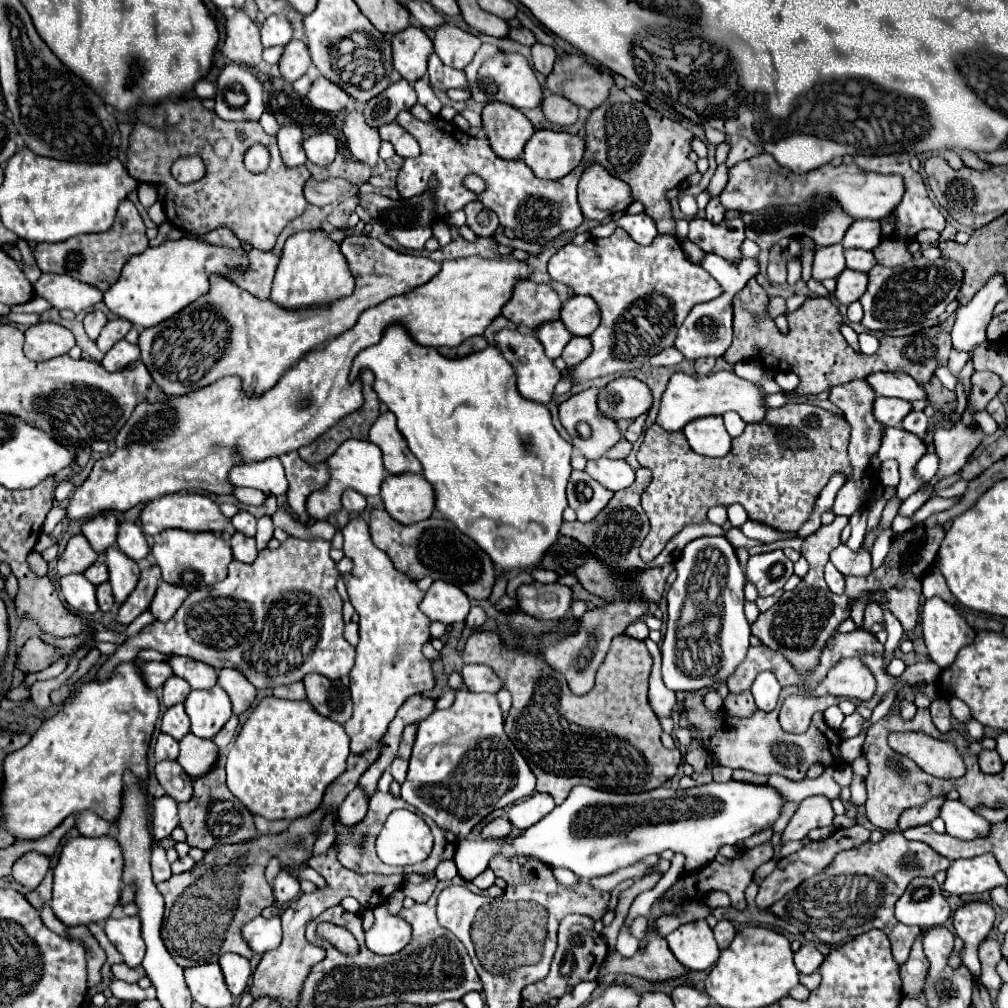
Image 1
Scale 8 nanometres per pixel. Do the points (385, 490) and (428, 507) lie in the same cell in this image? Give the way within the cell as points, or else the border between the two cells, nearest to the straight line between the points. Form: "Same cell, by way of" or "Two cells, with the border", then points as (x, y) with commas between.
Same cell, by way of (389, 499)

